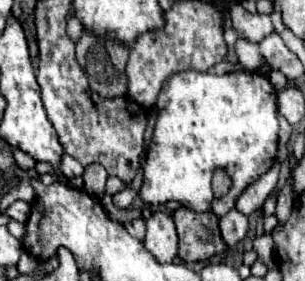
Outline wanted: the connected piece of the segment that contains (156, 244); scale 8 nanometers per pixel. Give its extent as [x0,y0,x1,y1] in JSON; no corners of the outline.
[144,213,178,263]

